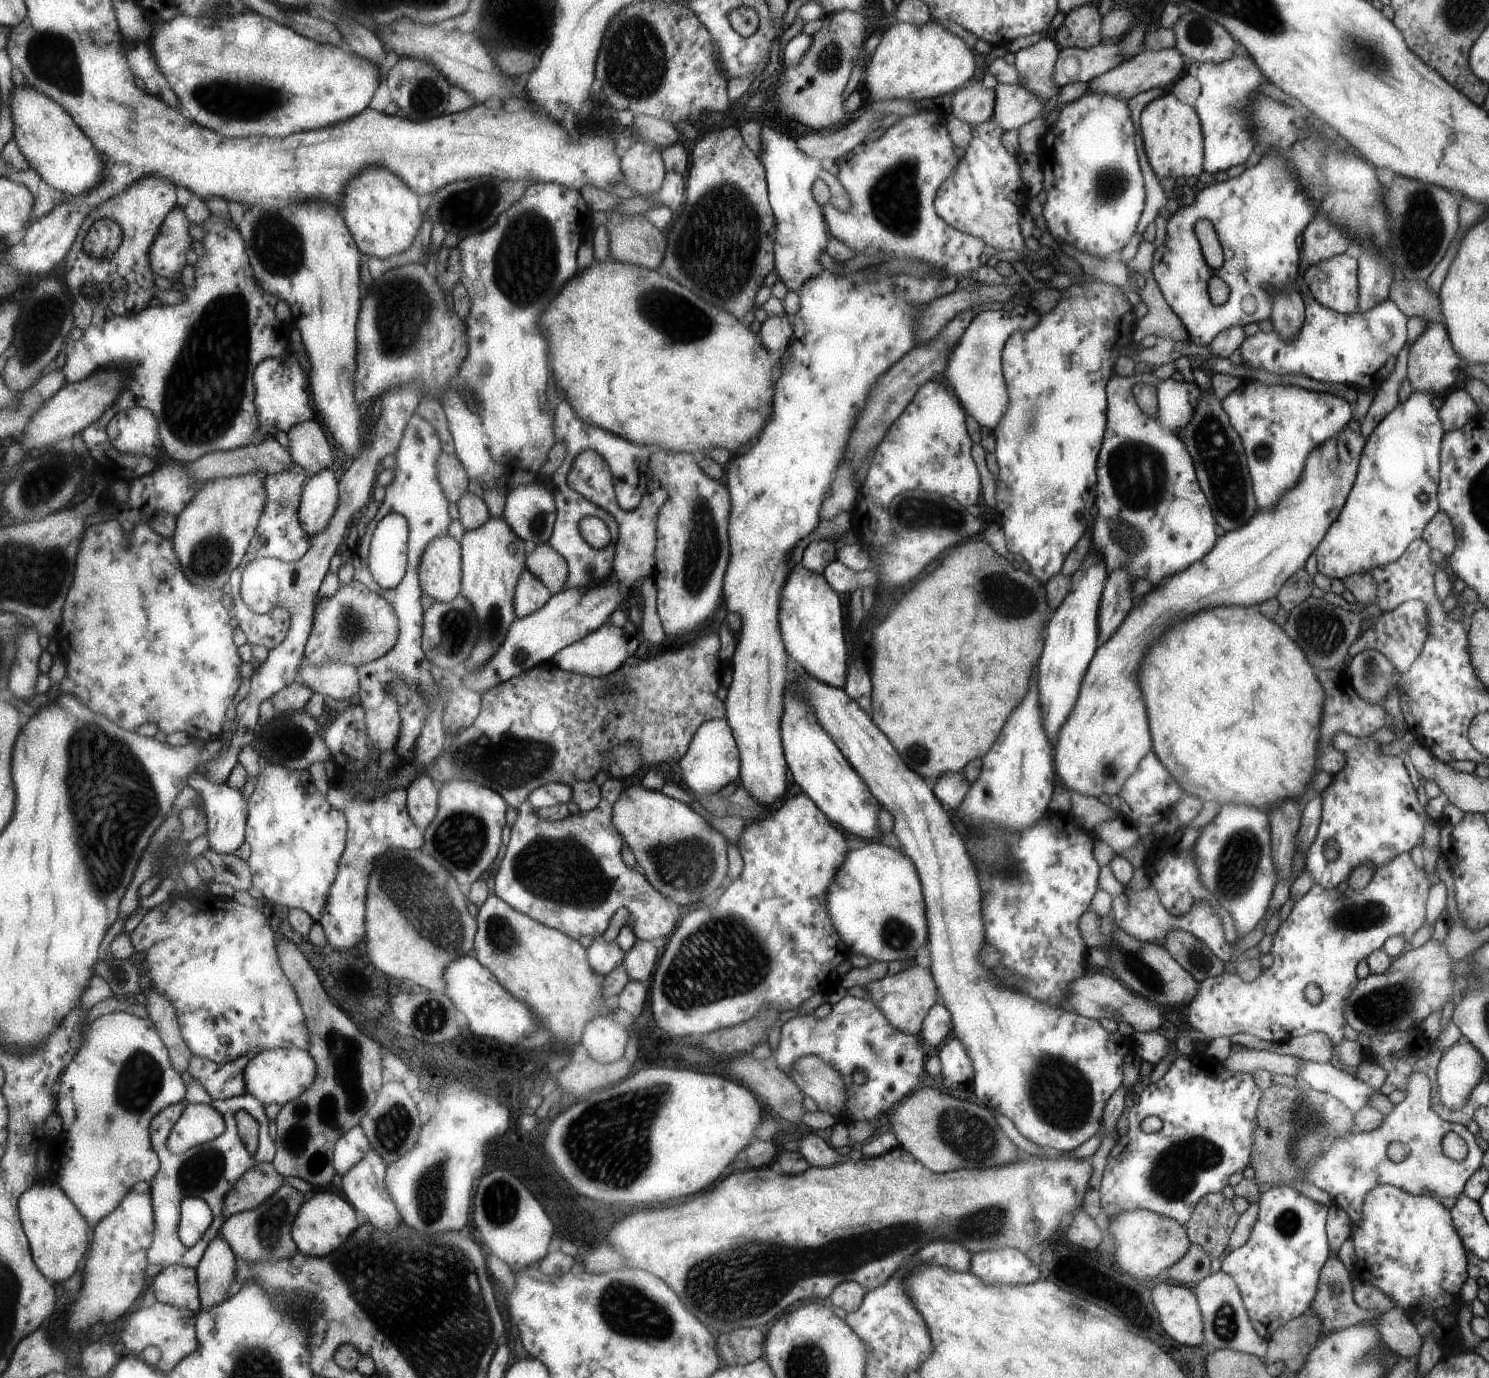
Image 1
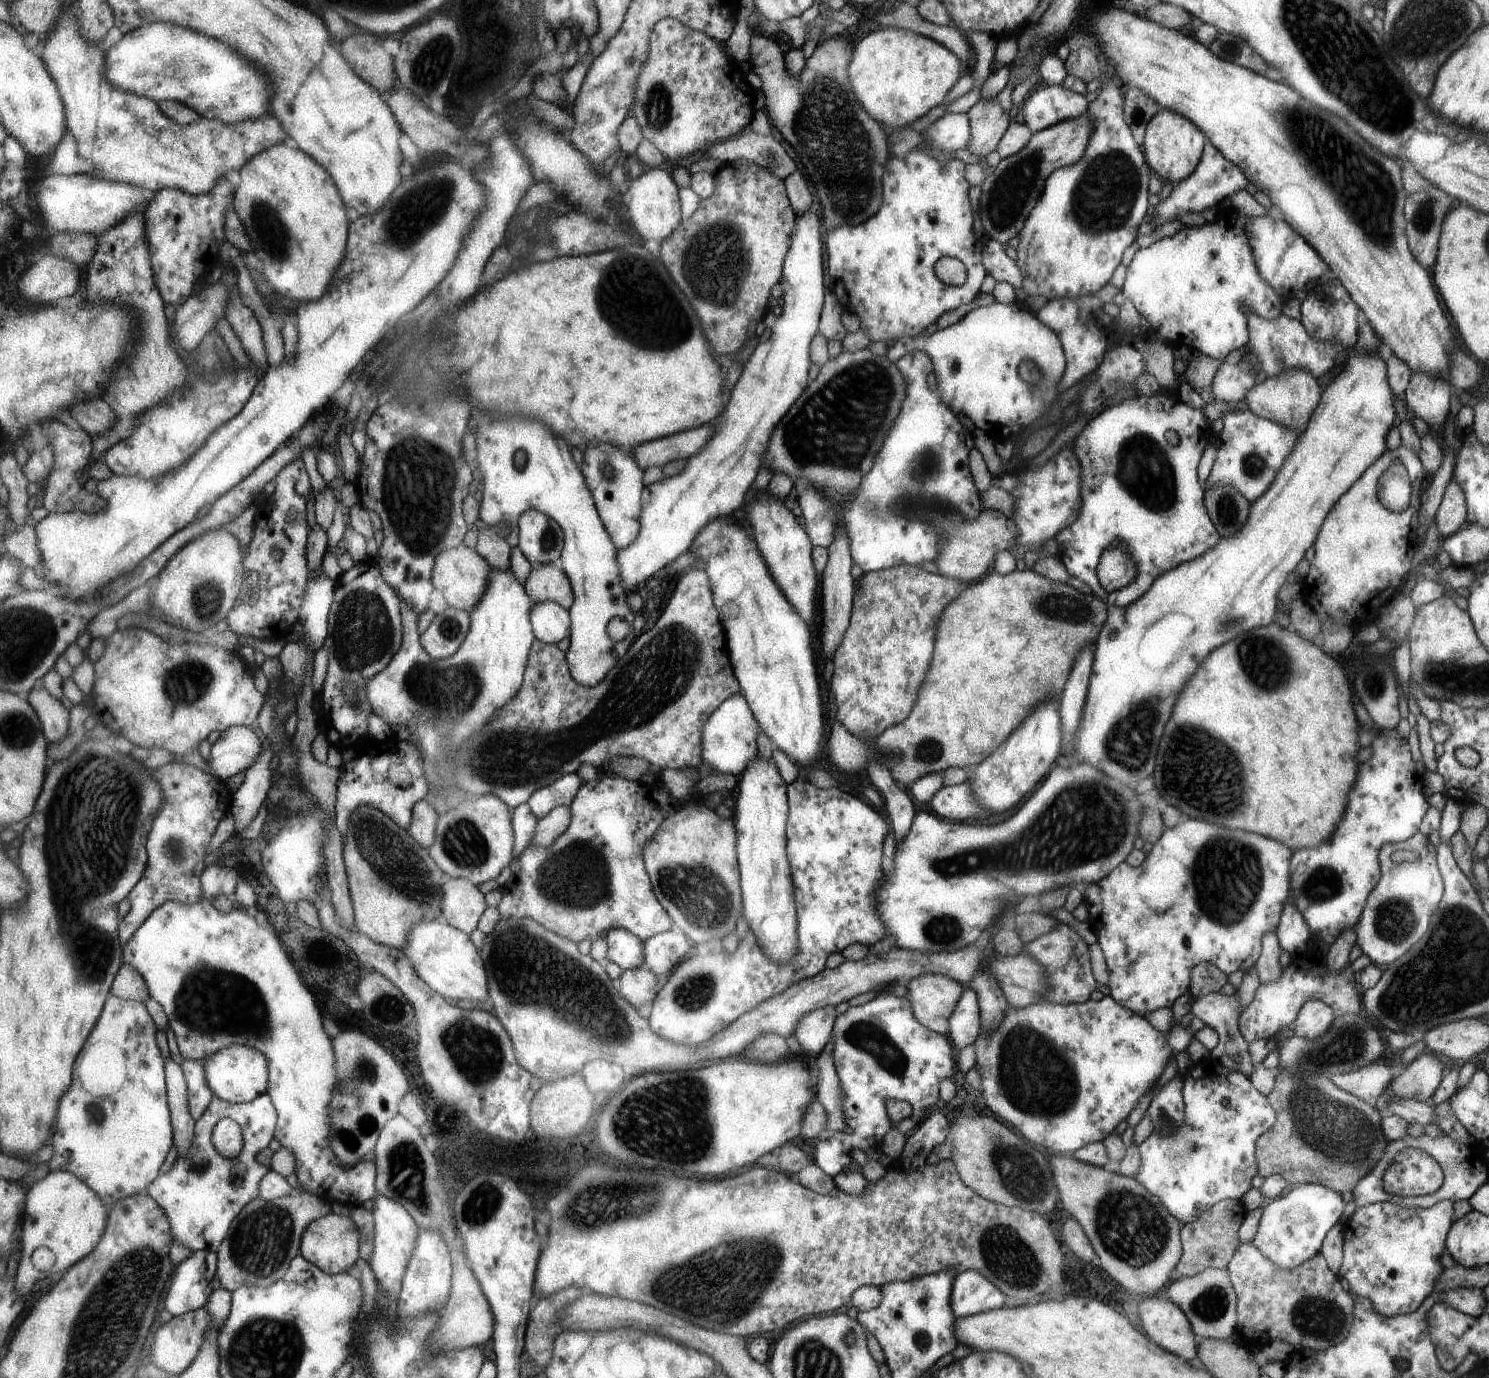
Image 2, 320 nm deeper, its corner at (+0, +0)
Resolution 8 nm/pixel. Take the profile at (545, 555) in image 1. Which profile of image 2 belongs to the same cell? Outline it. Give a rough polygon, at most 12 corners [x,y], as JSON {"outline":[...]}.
{"outline":[[560,564],[538,565],[524,584],[532,606],[570,610],[575,593]]}

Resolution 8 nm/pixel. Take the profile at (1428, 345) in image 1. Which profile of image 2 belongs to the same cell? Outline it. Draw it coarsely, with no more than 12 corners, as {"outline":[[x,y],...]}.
{"outline":[[1412,373],[1400,398],[1439,434],[1449,418],[1445,378]]}

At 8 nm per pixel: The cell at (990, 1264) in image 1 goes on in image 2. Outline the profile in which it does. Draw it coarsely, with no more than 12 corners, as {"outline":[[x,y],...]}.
{"outline":[[974,1270],[952,1282],[955,1320],[1010,1302]]}

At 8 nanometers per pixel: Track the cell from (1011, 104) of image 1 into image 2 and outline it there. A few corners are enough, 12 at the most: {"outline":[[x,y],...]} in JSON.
{"outline":[[995,97],[966,113],[965,149],[985,157],[1009,124]]}

